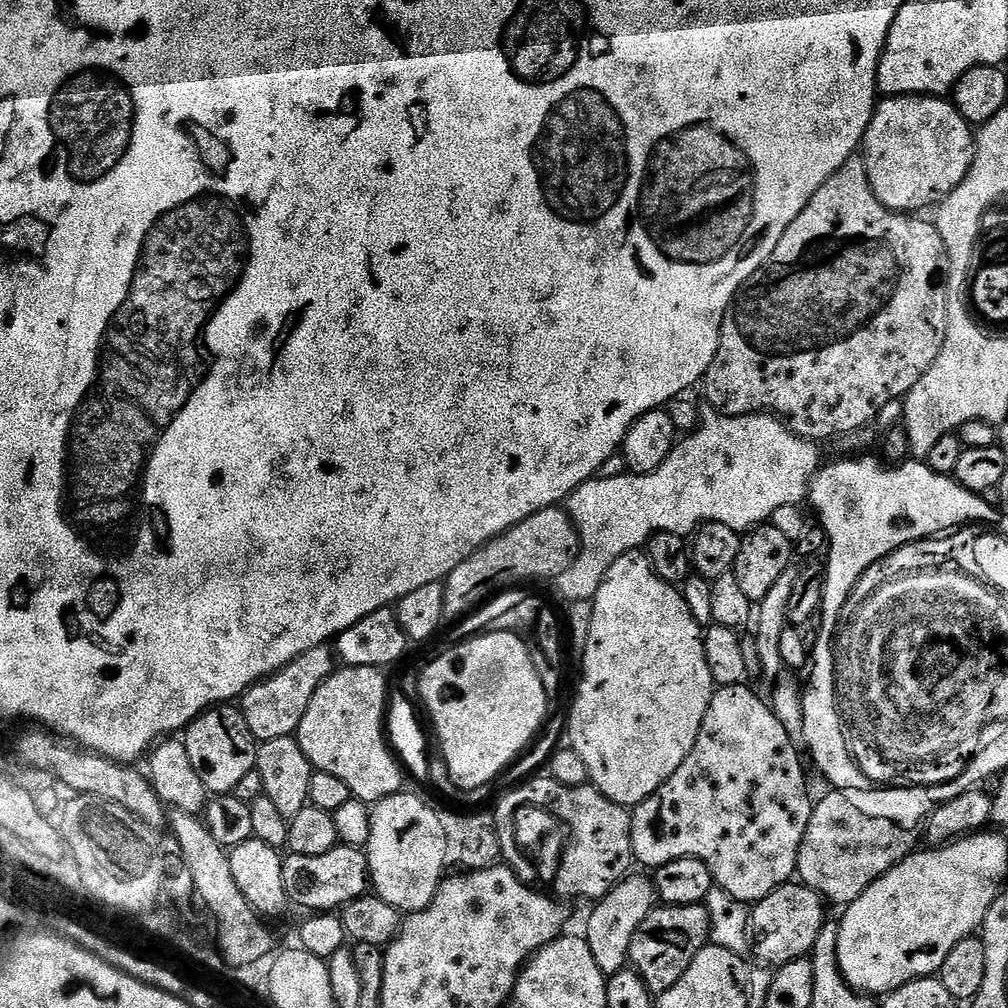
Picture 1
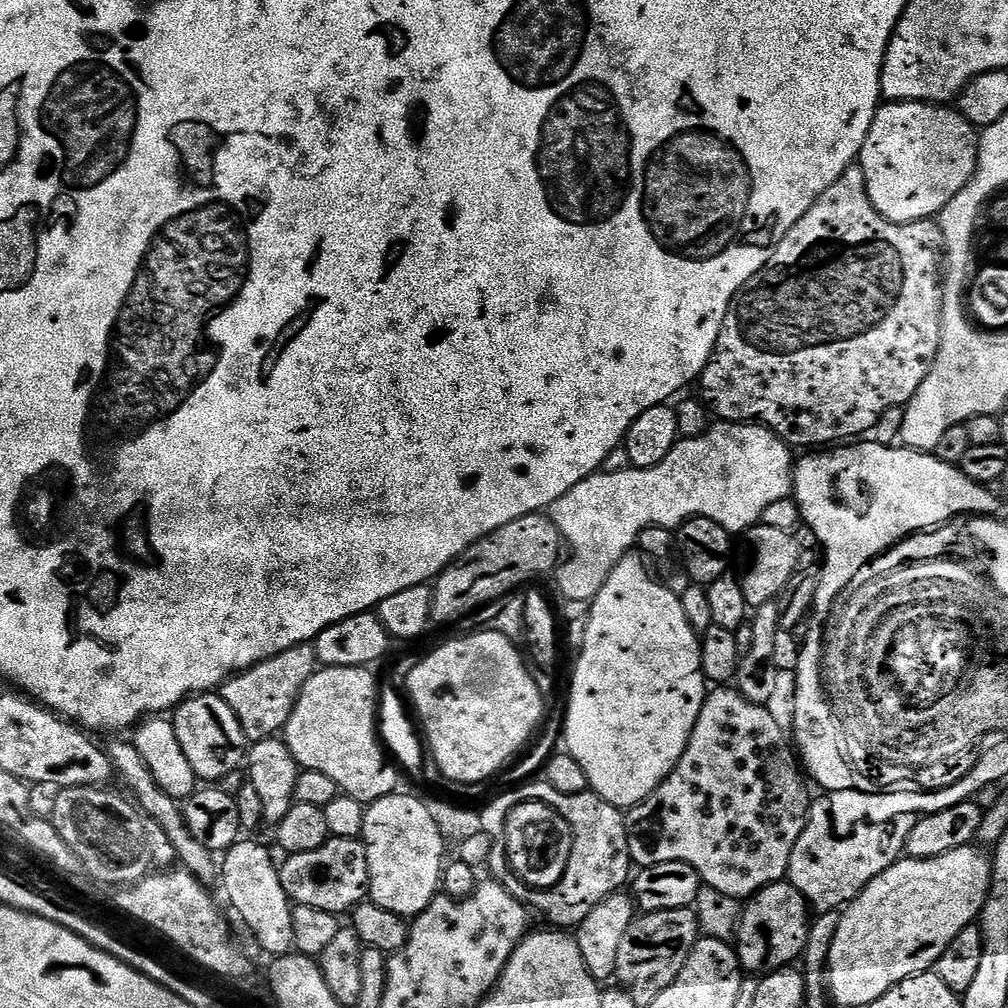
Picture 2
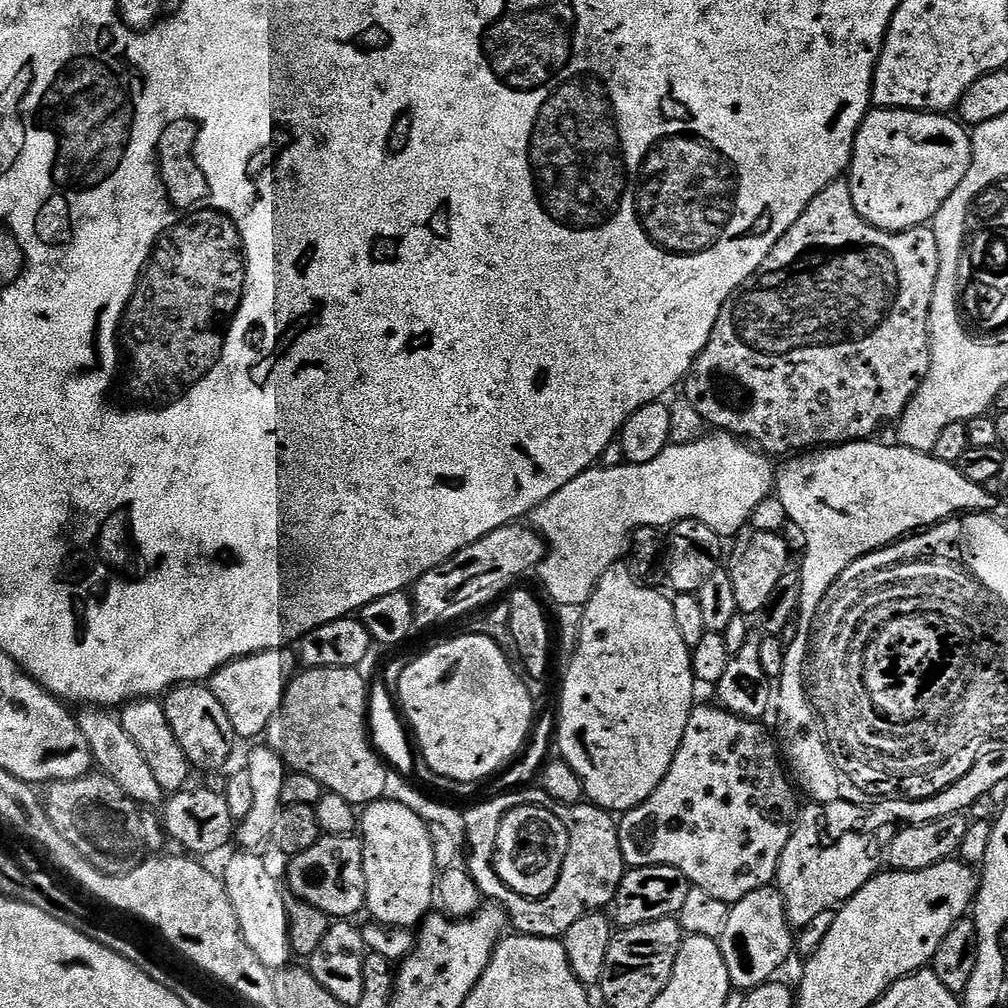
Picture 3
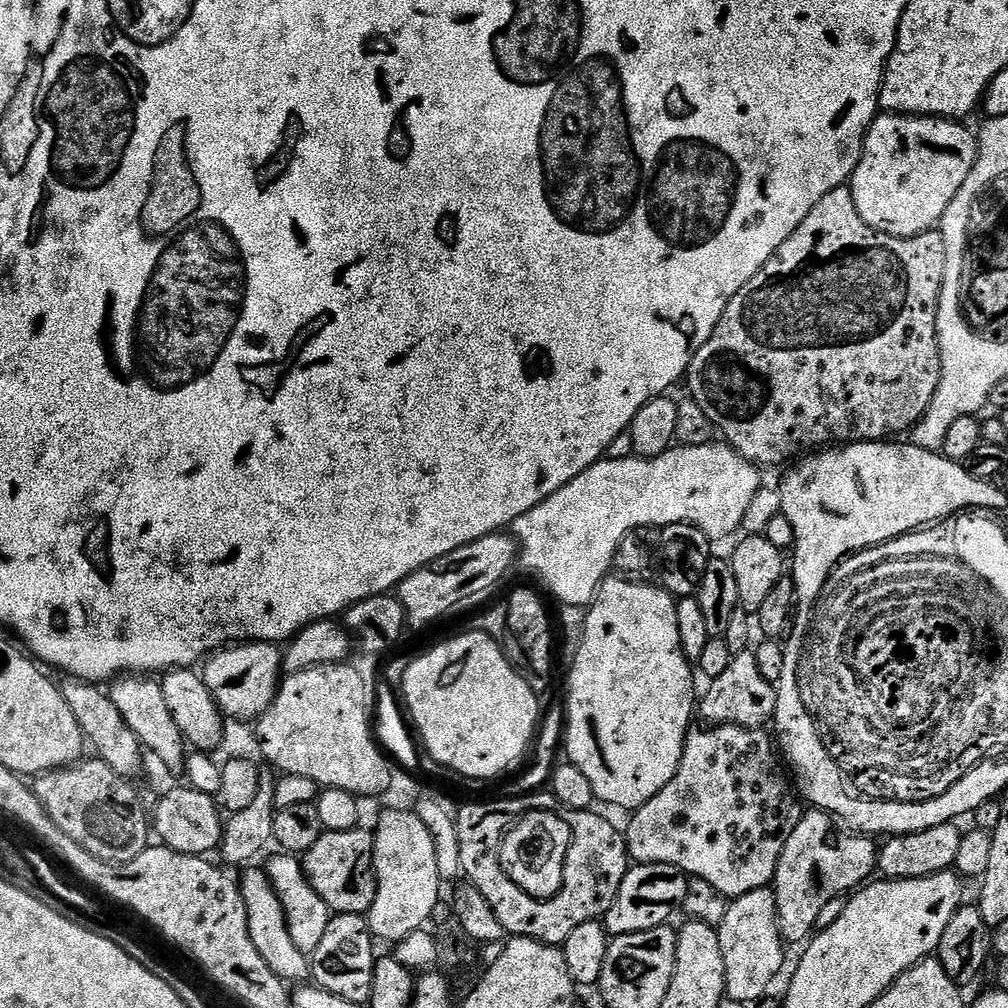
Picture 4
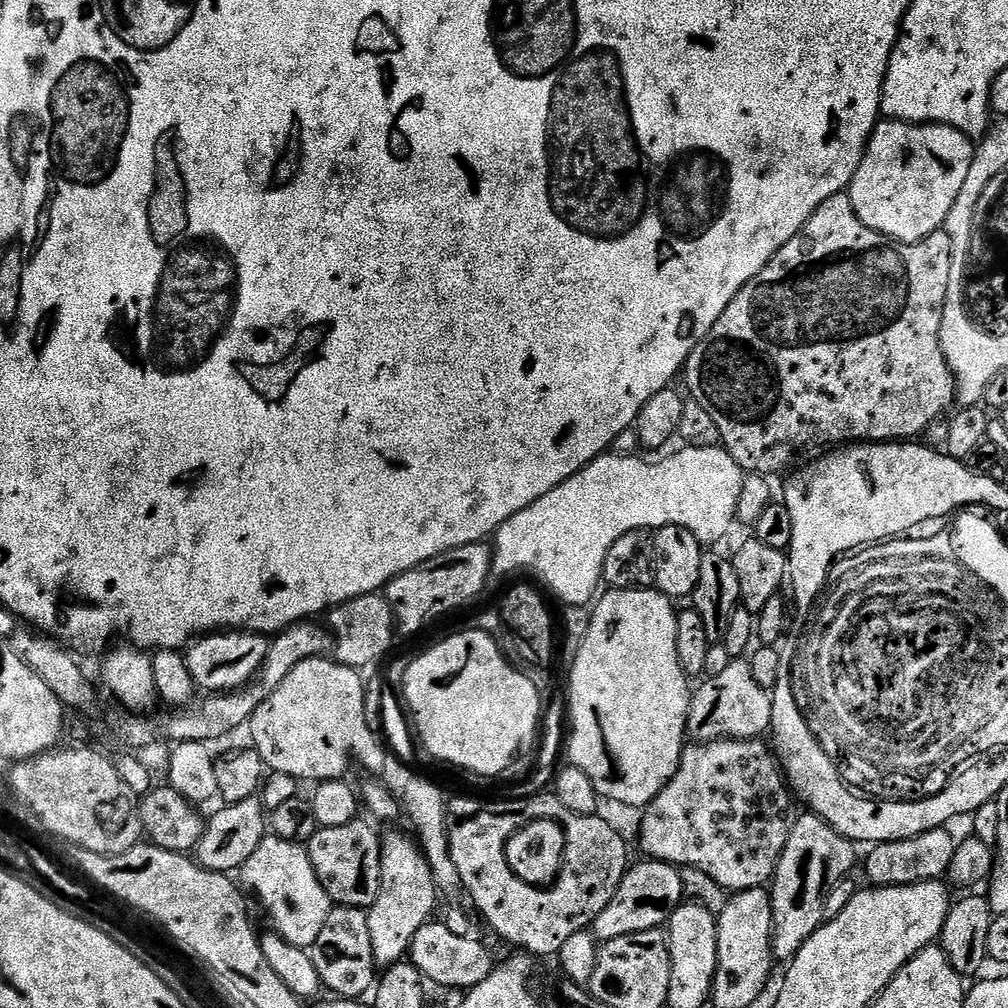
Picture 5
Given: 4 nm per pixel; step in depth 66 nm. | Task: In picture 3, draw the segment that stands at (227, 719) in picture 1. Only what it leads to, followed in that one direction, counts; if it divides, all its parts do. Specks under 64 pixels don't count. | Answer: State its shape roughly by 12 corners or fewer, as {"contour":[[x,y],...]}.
{"contour":[[203,683],[163,697],[193,769],[215,773],[238,744],[230,714]]}

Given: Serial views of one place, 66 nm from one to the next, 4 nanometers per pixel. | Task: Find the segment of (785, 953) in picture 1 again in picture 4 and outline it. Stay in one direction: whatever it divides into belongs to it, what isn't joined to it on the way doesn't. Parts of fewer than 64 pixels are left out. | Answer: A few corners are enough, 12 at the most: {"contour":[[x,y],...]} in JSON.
{"contour":[[771,887],[735,897],[718,926],[729,1001],[752,1004],[784,968]]}

